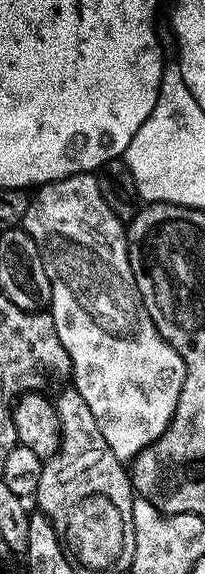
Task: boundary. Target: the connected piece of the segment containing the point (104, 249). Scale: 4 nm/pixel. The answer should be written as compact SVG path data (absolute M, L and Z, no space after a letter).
M90 173L43 183L34 191L21 228L33 236L45 276L49 276L49 313L71 361L70 381L75 381L75 390L95 421L92 422L94 429L105 436L105 444L109 444L120 460L134 459L146 446L152 446L170 426L185 384L185 364L178 352L157 332L141 300L141 292L129 264L124 223L113 216L109 204L105 204L101 196L98 177Z

